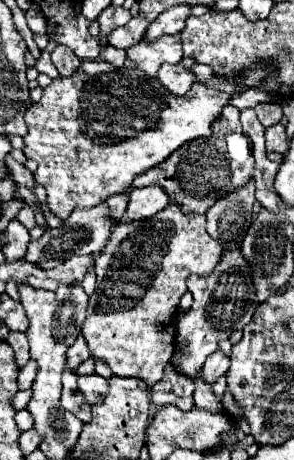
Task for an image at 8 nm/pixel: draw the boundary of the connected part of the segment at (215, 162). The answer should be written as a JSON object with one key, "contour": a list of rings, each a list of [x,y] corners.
{"contour":[[[226,106],[224,108],[224,132],[212,134],[208,142],[188,142],[188,146],[180,146],[176,154],[166,158],[160,166],[154,166],[152,170],[140,174],[134,182],[132,188],[142,188],[148,184],[158,184],[166,190],[166,194],[172,198],[172,202],[180,202],[184,210],[192,210],[196,214],[206,214],[208,206],[220,198],[220,194],[228,194],[228,190],[236,190],[244,186],[252,178],[252,166],[254,158],[252,156],[232,156],[226,146],[226,138],[230,134],[242,134],[240,122],[238,122],[238,108]]]}

